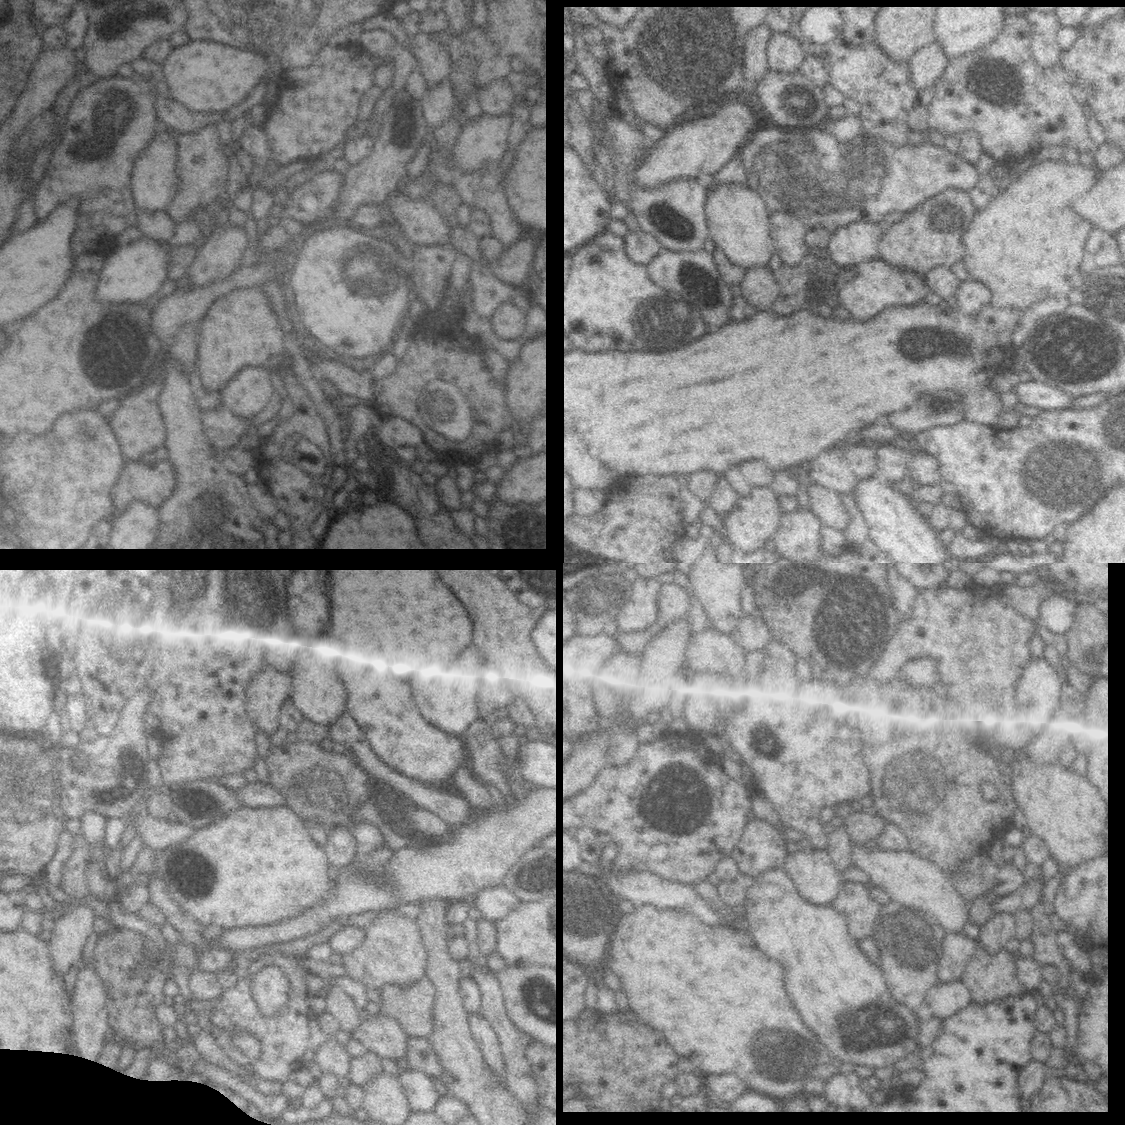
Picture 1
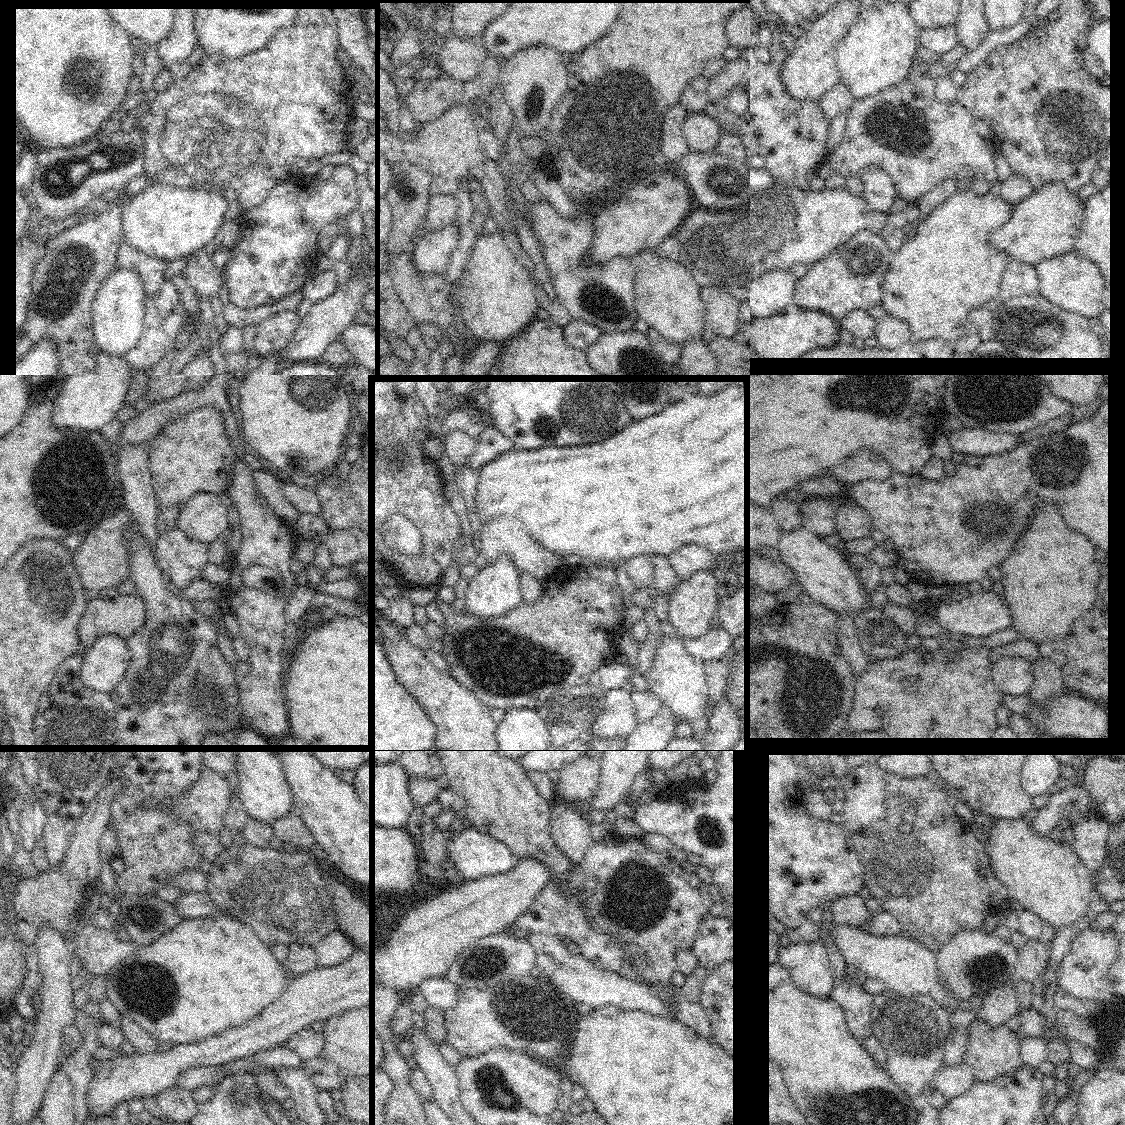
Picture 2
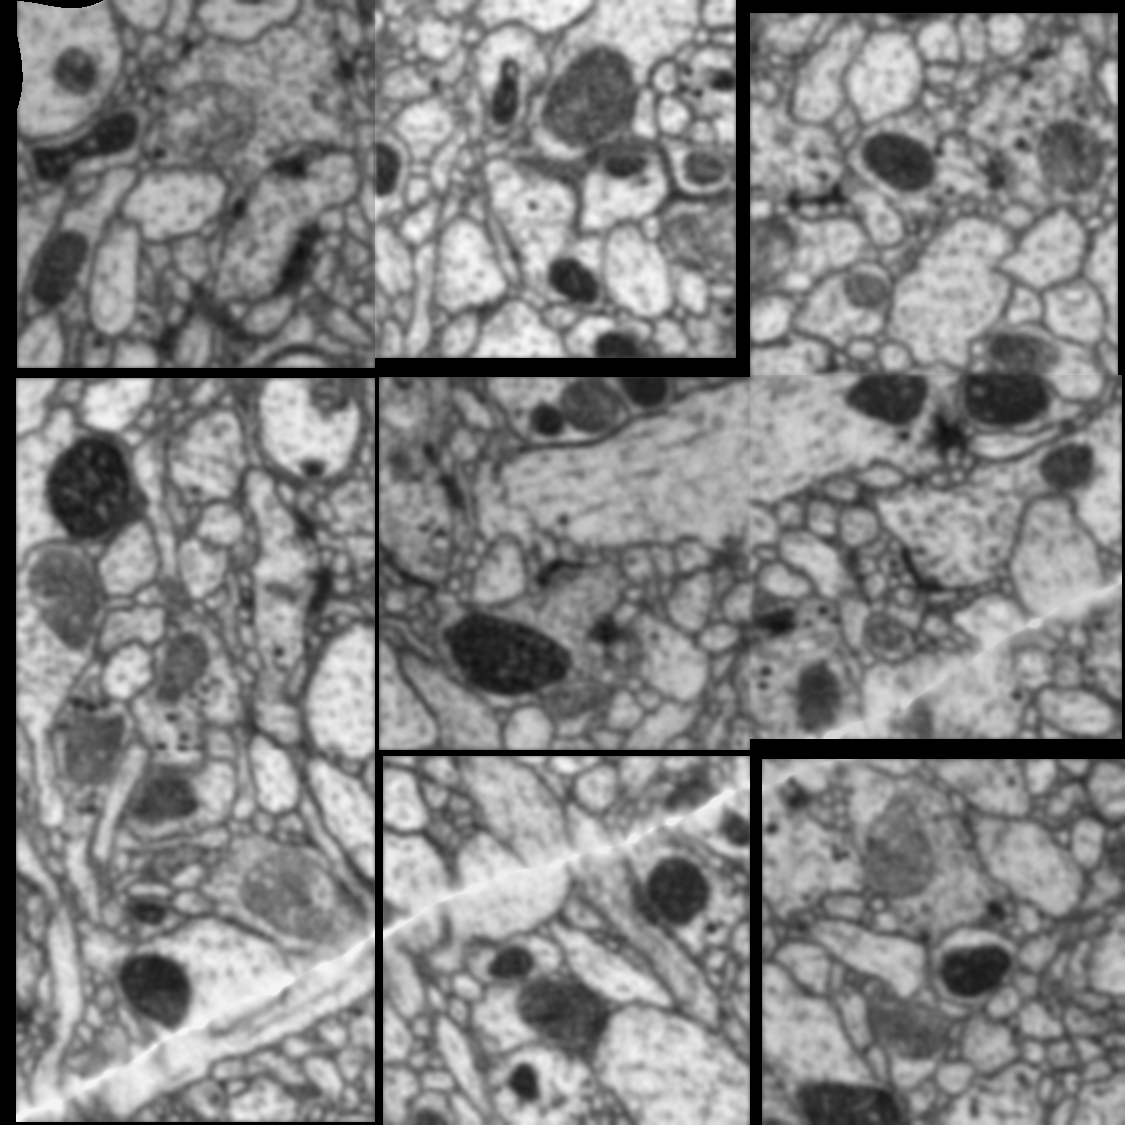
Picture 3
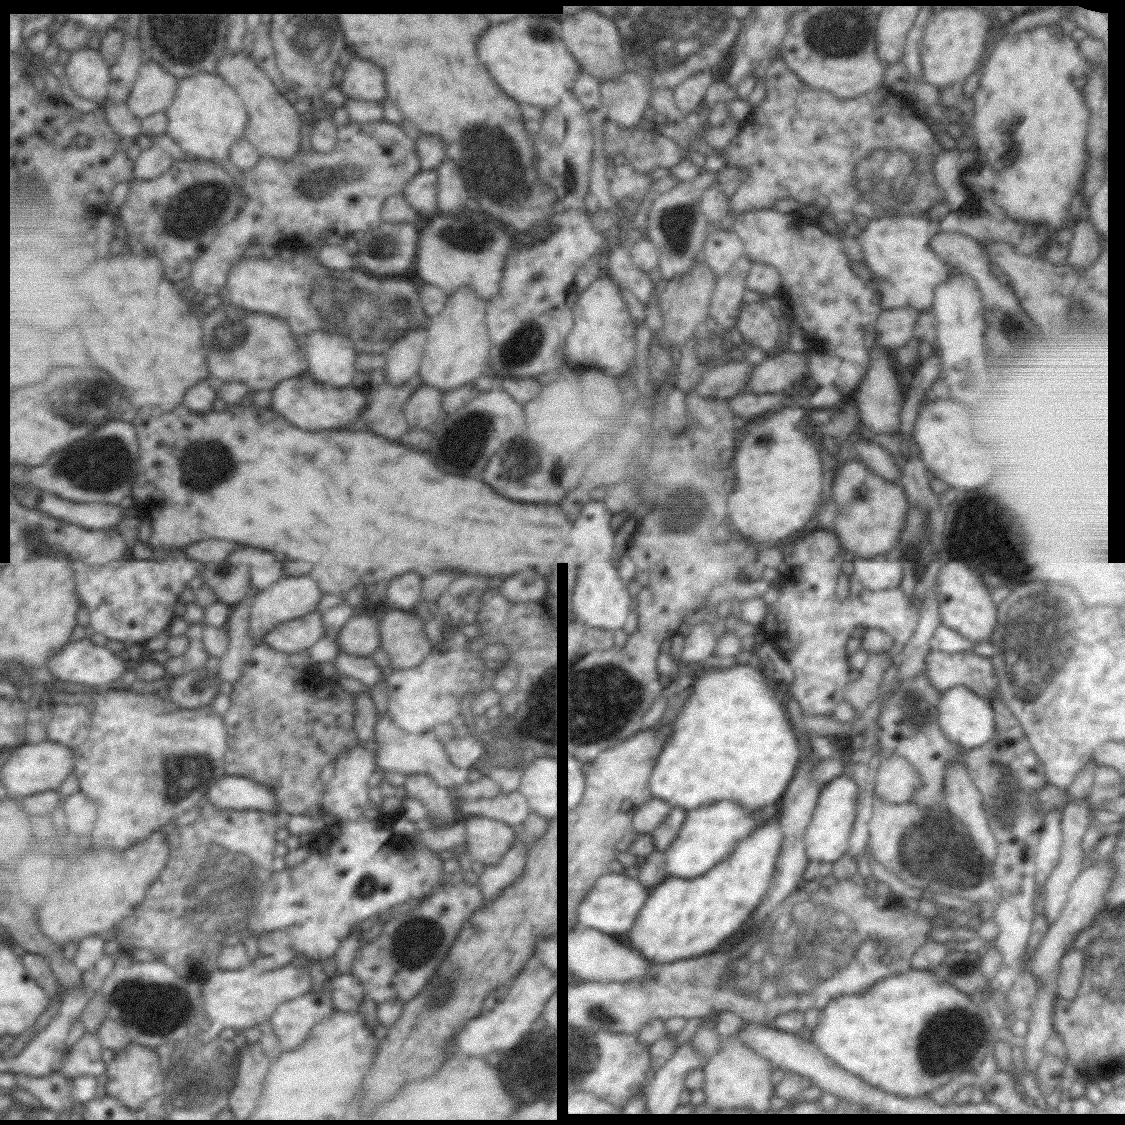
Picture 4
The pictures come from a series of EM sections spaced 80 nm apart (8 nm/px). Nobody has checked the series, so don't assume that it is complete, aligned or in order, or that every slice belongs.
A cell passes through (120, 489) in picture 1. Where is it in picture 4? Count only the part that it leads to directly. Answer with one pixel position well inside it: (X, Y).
(945, 671)

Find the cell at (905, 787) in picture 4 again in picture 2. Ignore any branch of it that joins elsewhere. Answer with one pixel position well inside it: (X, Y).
(218, 757)

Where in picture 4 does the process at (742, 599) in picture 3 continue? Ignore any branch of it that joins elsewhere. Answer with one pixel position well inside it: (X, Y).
(360, 636)

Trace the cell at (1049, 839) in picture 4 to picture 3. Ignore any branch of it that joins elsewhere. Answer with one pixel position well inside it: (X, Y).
(30, 632)

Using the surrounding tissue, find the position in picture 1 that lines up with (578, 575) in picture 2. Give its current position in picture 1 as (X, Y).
(637, 480)

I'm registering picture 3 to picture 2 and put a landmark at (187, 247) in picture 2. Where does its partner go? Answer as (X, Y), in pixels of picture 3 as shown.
(180, 234)

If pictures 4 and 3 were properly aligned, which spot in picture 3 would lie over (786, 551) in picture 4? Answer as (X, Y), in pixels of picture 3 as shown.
(293, 486)

